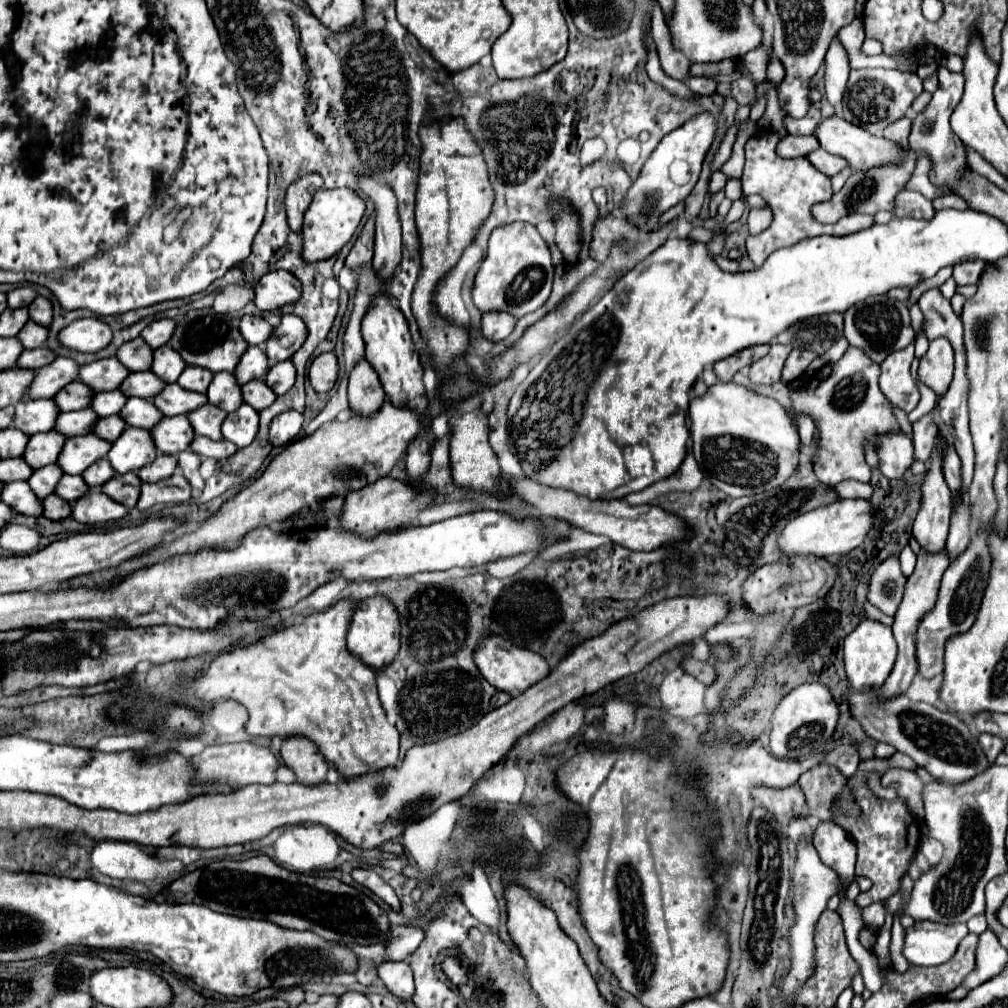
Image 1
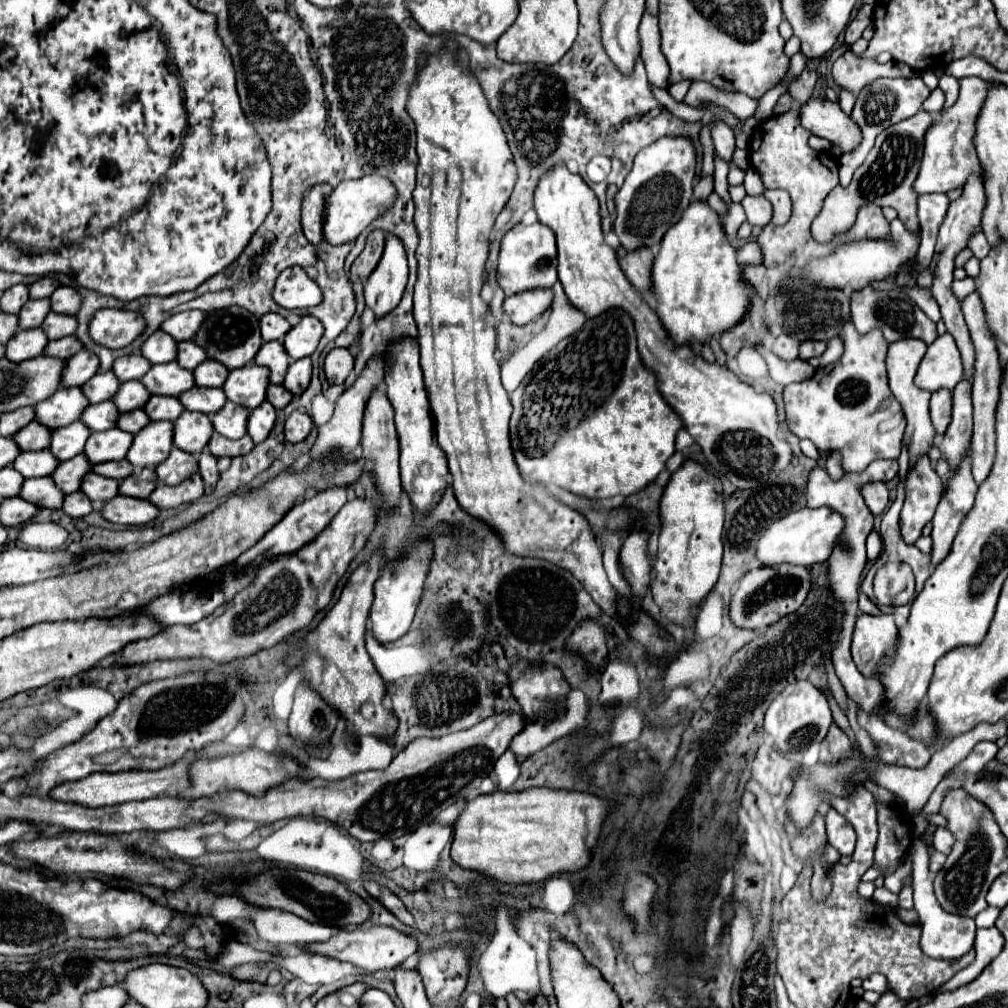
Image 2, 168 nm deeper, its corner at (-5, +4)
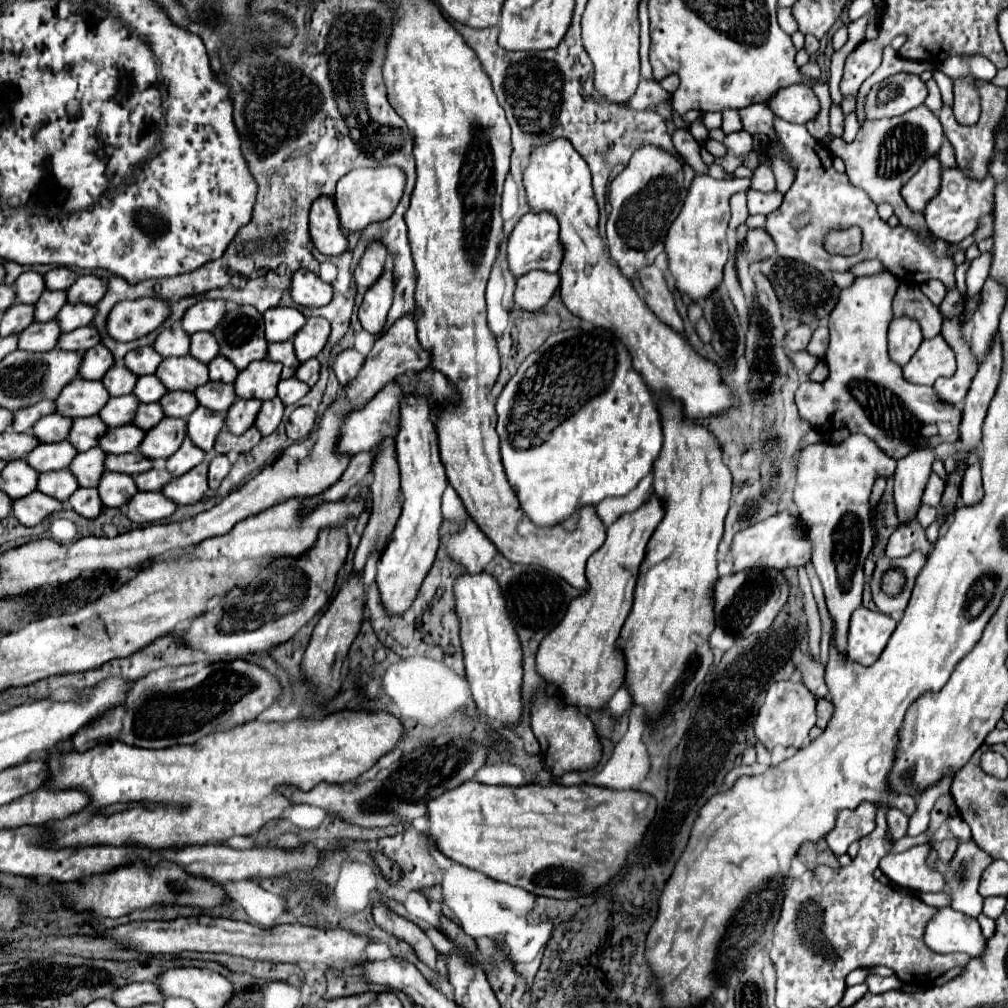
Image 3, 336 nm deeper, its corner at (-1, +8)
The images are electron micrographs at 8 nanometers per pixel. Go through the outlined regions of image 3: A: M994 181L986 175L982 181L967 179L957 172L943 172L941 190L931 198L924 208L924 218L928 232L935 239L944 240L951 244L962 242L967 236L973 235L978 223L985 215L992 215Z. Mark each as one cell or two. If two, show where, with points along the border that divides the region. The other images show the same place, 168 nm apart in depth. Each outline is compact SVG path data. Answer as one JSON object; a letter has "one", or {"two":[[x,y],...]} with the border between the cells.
{"A":"one"}

